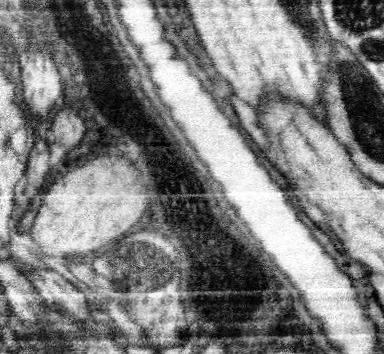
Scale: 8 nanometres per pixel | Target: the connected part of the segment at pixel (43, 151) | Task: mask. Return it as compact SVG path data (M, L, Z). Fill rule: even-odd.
M41 140L34 143L32 148L28 165L25 171L27 182L23 190L23 196L28 201L26 205L23 205L19 212L20 216L17 216L17 223L20 221L23 212L27 210L30 203L35 199L39 199L43 190L43 182L45 182L45 176L49 173L49 142L47 140Z

